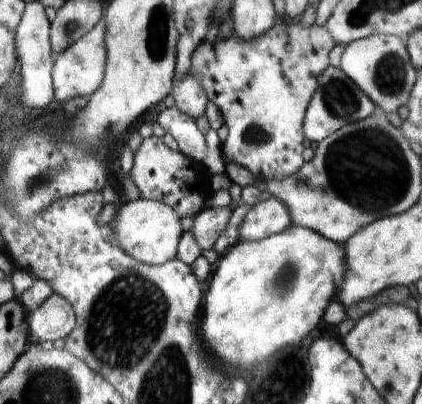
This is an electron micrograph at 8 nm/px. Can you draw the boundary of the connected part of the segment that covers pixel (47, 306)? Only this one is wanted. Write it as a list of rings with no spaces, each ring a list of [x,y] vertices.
[[[54,293],[40,309],[28,315],[32,329],[32,343],[38,345],[42,341],[56,341],[70,337],[78,325],[78,315],[74,305],[64,297]]]

